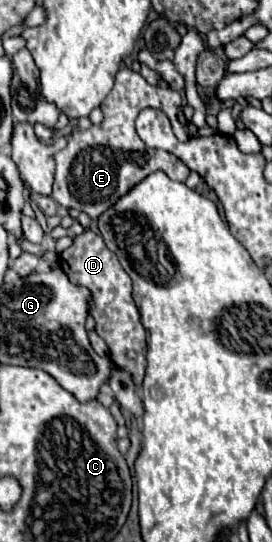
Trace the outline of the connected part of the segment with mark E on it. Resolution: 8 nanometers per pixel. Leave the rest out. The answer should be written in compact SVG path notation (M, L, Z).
M124 68L124 70L120 70L120 72L116 74L116 84L114 84L114 88L112 88L112 92L110 92L110 94L106 96L106 100L104 100L104 102L102 102L102 106L100 106L100 108L102 108L102 112L104 112L104 120L102 120L102 124L100 124L100 126L92 126L92 128L88 128L88 130L84 130L84 132L78 132L78 130L74 130L74 134L72 134L72 140L68 142L68 146L66 146L66 148L64 148L64 150L60 152L60 156L55 155L55 162L56 162L56 158L58 158L58 166L56 166L56 171L54 174L54 188L52 188L52 194L50 194L50 196L52 196L52 198L54 198L54 200L56 200L58 204L60 204L60 206L64 206L64 208L76 208L76 210L80 210L80 212L86 212L86 214L88 214L88 216L90 216L92 220L96 220L96 218L98 218L98 216L100 216L102 212L106 212L106 210L108 210L108 208L110 208L112 204L116 204L116 200L118 200L120 196L124 196L124 194L126 194L126 192L128 192L128 190L130 190L132 186L136 186L138 182L142 182L142 180L144 180L144 178L146 178L148 174L152 174L152 172L156 172L156 170L162 170L162 172L166 172L166 174L168 174L168 176L170 176L172 180L180 180L180 182L184 182L184 180L186 180L186 178L190 176L190 172L191 172L187 168L187 166L185 166L182 162L180 162L180 160L176 160L176 158L174 158L172 154L168 154L168 152L164 152L164 158L158 158L158 152L156 152L156 150L150 150L150 148L146 148L146 144L144 144L144 142L140 140L140 136L138 136L138 134L136 134L136 130L134 130L134 120L136 120L136 116L140 114L140 110L144 110L144 108L160 108L160 110L164 110L164 112L166 112L166 116L170 116L170 122L172 122L172 128L174 128L174 132L176 132L176 136L178 136L178 140L188 140L188 134L186 134L186 130L184 130L184 126L182 126L182 124L180 124L180 120L178 120L178 110L180 110L180 106L182 106L182 96L180 96L180 92L176 92L176 90L172 90L172 88L168 88L168 86L150 86L150 84L148 84L148 82L146 82L146 80L144 80L144 78L142 78L142 76L138 74L138 72L134 72L134 70L128 70L128 68Z

